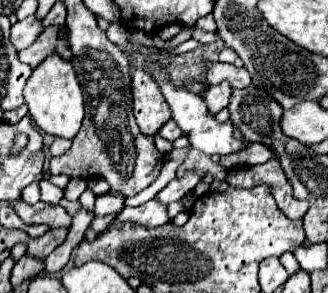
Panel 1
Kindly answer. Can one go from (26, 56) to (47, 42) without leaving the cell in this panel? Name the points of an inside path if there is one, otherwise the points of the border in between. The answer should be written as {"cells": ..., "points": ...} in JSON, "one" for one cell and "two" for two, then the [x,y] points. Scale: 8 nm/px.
{"cells":"one","points":[[36,48]]}

